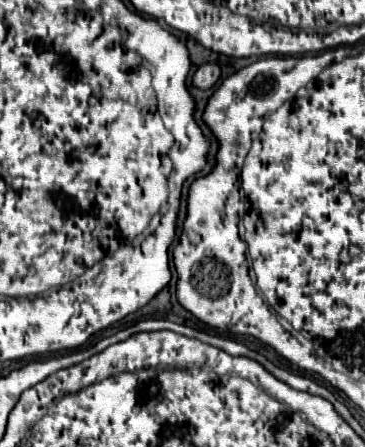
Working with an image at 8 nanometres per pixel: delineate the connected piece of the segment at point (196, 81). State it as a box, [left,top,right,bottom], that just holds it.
[193,63,221,89]

